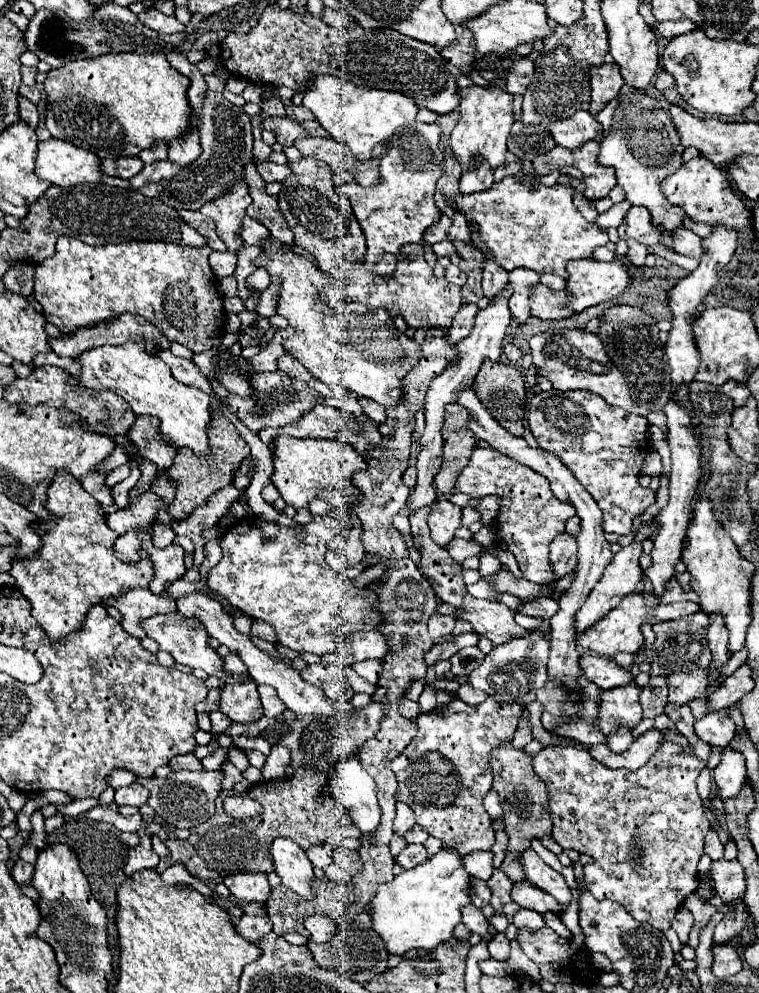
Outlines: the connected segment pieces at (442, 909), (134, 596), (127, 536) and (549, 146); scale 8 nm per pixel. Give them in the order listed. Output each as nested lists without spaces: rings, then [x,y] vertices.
[[[441,848],[419,866],[395,876],[393,882],[381,884],[371,902],[371,916],[373,930],[385,940],[387,952],[405,954],[413,948],[431,950],[449,940],[461,922],[461,908],[471,904],[469,878],[463,856],[455,848]]]
[[[129,590],[129,594],[125,594],[121,600],[117,598],[115,608],[123,614],[121,626],[127,632],[131,632],[131,636],[137,636],[137,638],[147,636],[145,630],[141,628],[141,622],[145,618],[151,618],[155,614],[177,612],[173,600],[153,594],[151,590]]]
[[[133,526],[129,528],[125,534],[121,534],[115,542],[115,550],[117,550],[117,558],[121,558],[123,562],[137,562],[137,550],[141,548],[137,536],[135,536],[135,530],[145,530],[145,528],[139,528],[139,526]]]
[[[515,122],[509,136],[509,152],[513,152],[521,160],[535,160],[541,154],[547,154],[555,148],[555,140],[547,126],[535,126],[535,124],[523,124]]]

